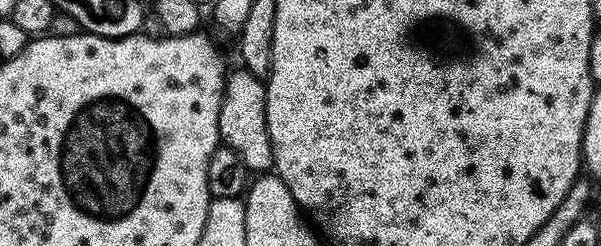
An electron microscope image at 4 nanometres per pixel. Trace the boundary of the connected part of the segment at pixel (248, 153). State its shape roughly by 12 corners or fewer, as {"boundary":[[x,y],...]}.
{"boundary":[[225,79],[221,142],[250,172],[274,169],[265,82]]}

